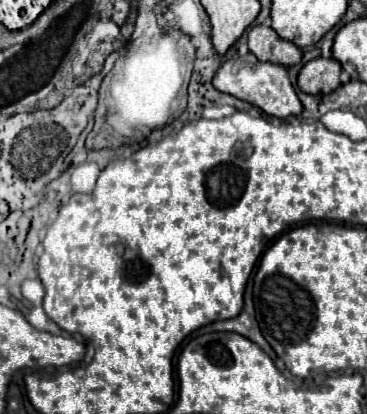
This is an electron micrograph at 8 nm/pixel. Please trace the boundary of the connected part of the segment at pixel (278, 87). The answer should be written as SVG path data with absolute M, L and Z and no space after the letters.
M251 53L225 61L213 77L213 87L221 93L233 95L241 101L247 101L247 103L263 109L271 117L285 119L291 115L299 115L303 111L303 105L289 81L287 69L281 65L273 65L273 63L261 63Z

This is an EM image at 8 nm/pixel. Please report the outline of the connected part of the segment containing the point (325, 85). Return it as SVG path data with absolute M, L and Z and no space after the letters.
M317 57L303 65L297 77L297 87L309 95L331 93L341 85L339 77L341 77L341 65L335 59Z

